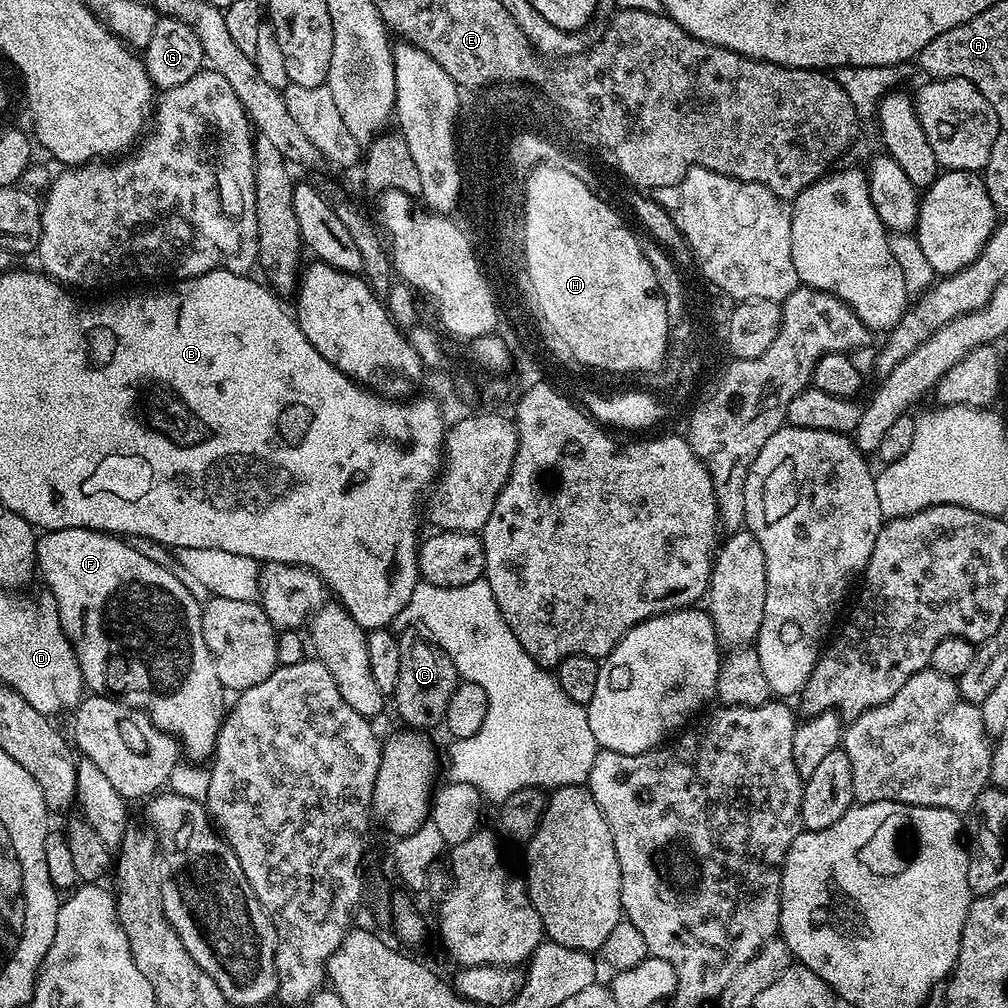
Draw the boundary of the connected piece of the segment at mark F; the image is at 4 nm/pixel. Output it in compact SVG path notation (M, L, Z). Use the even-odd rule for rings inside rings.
M54 528L48 531L45 531L43 535L37 539L36 542L36 563L38 565L38 572L39 575L44 575L44 580L48 583L47 591L50 593L53 600L56 602L56 609L58 610L58 614L60 615L60 625L64 627L64 633L68 635L69 640L72 641L75 650L76 650L76 657L78 658L78 662L80 663L80 669L82 670L82 674L84 675L84 682L85 685L93 693L100 694L100 693L108 693L111 694L115 699L125 703L128 705L129 708L137 711L137 712L144 712L146 713L149 718L152 719L152 723L156 725L156 727L162 729L162 731L168 733L169 736L176 737L177 741L182 745L182 752L185 757L189 761L192 762L204 762L209 759L213 755L214 749L216 747L216 733L218 731L217 725L214 723L211 724L210 721L204 720L200 721L200 716L217 716L217 718L223 717L226 712L226 704L224 708L224 696L226 696L226 690L220 685L220 679L218 678L218 674L214 670L214 658L210 654L210 650L206 646L206 638L202 638L202 604L201 601L198 599L196 601L196 596L194 593L191 592L190 589L187 588L189 585L185 583L183 579L182 581L179 580L178 577L175 576L174 573L171 572L168 568L163 568L162 565L159 564L156 560L151 560L150 557L147 556L144 552L139 552L136 548L131 548L129 541L127 539L121 538L119 535L116 534L109 534L106 532L95 532L92 528Z

